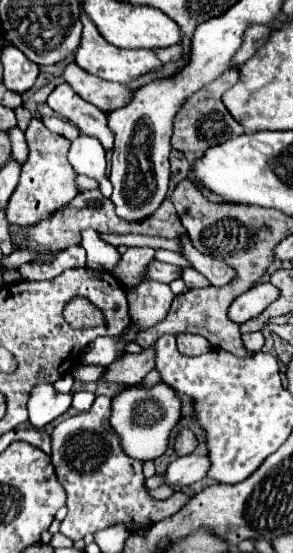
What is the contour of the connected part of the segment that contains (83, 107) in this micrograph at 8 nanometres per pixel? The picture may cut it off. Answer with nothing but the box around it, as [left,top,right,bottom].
[48,83,114,149]

